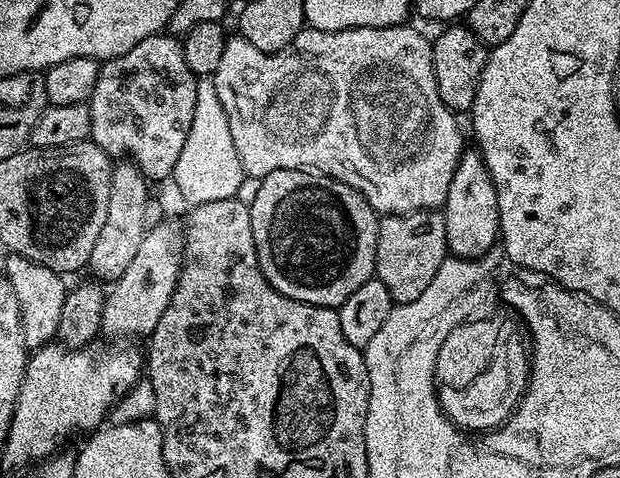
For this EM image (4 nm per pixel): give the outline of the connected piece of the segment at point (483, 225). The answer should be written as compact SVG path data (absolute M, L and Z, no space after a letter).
M464 149L459 158L457 172L449 184L449 196L441 207L445 220L445 240L448 251L456 258L480 258L496 249L499 237L499 209L497 208L497 188L489 176L478 149Z

